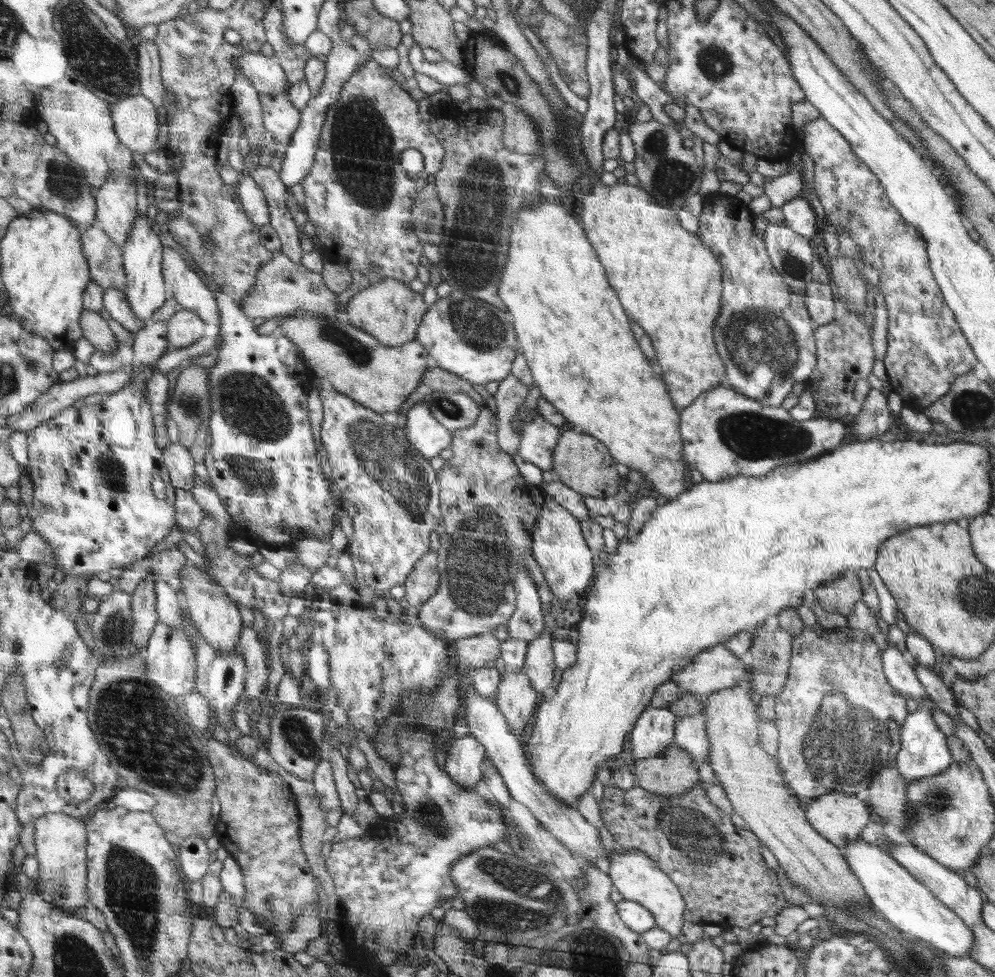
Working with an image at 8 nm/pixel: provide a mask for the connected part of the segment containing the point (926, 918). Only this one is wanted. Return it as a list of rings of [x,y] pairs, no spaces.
[[[860,838],[851,842],[843,853],[854,874],[867,892],[869,902],[879,910],[902,933],[929,942],[946,954],[964,956],[969,954],[975,942],[971,928],[948,908],[928,887],[916,880],[908,869],[898,864],[888,853],[877,845]]]

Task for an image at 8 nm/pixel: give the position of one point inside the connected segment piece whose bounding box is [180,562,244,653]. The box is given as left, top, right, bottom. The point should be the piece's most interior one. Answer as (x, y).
(218, 617)

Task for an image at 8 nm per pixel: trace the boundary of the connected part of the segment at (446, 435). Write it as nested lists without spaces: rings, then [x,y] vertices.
[[[424,402],[412,406],[405,417],[407,435],[412,446],[419,450],[420,454],[431,459],[438,456],[444,448],[449,448],[452,440],[451,430],[442,426],[431,415],[428,405]]]

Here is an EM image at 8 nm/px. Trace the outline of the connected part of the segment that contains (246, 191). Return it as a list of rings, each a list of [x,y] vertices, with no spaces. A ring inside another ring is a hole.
[[[242,177],[237,187],[244,204],[244,212],[254,226],[261,228],[270,224],[270,210],[262,189],[252,177]]]

